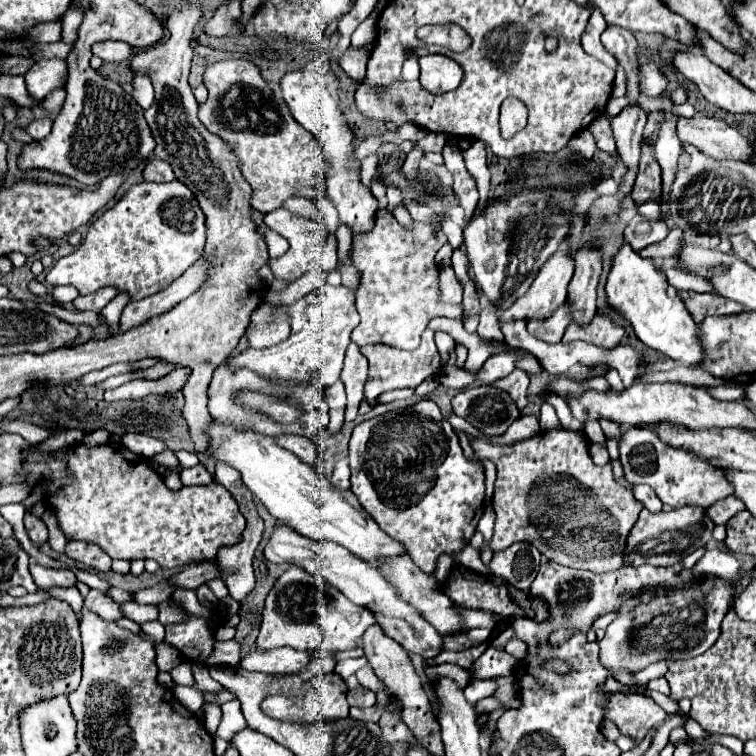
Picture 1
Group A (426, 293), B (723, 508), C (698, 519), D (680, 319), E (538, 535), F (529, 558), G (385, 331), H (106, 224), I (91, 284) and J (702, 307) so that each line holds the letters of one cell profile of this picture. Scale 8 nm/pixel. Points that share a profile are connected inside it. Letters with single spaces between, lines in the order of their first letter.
A G
B
C
D
E
F
H I
J

